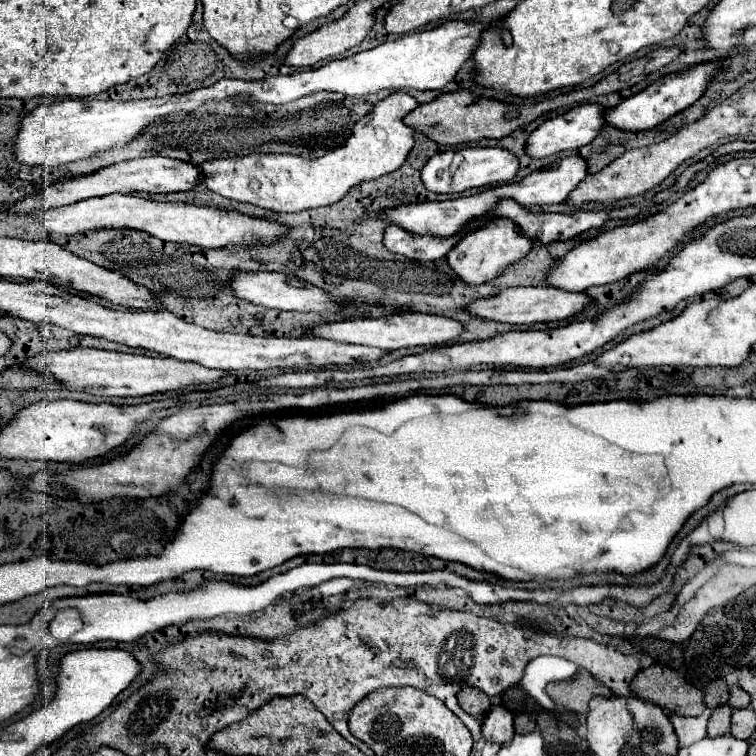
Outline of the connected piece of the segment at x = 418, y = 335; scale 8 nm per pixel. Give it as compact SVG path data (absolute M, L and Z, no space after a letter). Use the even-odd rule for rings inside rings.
M404 313L404 315L392 315L382 319L342 319L342 321L330 321L312 325L306 329L306 337L316 339L330 339L338 343L352 343L352 345L368 345L368 347L380 347L380 349L400 349L400 347L414 347L414 345L442 345L452 339L458 339L462 333L462 325L450 317L442 315L426 315L426 313Z

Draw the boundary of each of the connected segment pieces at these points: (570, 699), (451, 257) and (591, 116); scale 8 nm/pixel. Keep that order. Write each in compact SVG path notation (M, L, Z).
M578 669L578 673L568 681L550 683L546 687L546 691L556 703L560 703L564 709L574 711L574 713L586 713L588 711L588 701L594 695L602 695L602 697L612 695L608 691L608 687L604 687L604 683L596 681L594 675L590 675L584 669Z
M494 217L484 227L466 233L446 255L446 259L450 267L460 275L460 279L464 279L470 285L480 285L494 279L508 265L520 261L530 251L530 247L532 241L524 235L524 231L520 231L520 227L516 227L516 223L512 223L512 219Z
M584 103L584 105L578 105L562 115L556 115L556 117L550 117L546 119L528 139L528 145L526 145L526 153L534 159L542 159L542 157L548 157L548 155L554 155L554 153L560 153L560 151L570 151L570 149L578 149L582 145L588 145L592 143L592 139L600 133L600 129L606 125L604 123L604 107L598 105L598 103Z

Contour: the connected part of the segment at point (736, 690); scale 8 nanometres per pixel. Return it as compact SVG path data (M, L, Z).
M732 687L730 689L730 699L728 699L728 705L732 709L742 709L742 707L748 707L750 705L750 695L742 689L742 687Z

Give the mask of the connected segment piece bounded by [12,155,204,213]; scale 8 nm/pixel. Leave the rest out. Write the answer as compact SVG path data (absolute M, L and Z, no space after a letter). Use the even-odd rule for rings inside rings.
M144 157L144 159L136 159L136 161L124 161L124 163L116 163L110 167L104 167L102 171L96 171L92 175L78 175L74 179L64 179L62 183L54 183L52 187L48 187L42 195L34 195L34 197L26 197L22 201L16 203L16 207L12 207L14 213L28 213L34 209L50 209L50 207L62 207L62 205L70 205L76 201L84 201L88 197L102 197L108 193L174 193L174 191L190 191L196 185L200 185L204 179L200 165L192 165L192 163L184 163L180 159L168 159L168 157Z

